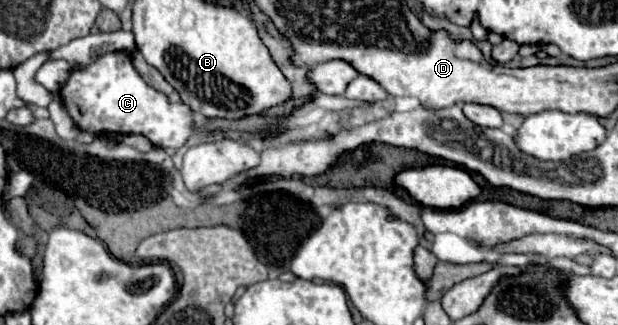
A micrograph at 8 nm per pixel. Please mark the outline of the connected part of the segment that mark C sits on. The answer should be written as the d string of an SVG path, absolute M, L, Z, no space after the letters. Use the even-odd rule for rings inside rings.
M123 51L105 53L91 65L73 69L59 93L73 123L83 131L101 137L137 133L147 137L155 147L179 149L197 127L197 115L185 103L171 103L165 93L147 85L131 65L129 53Z

